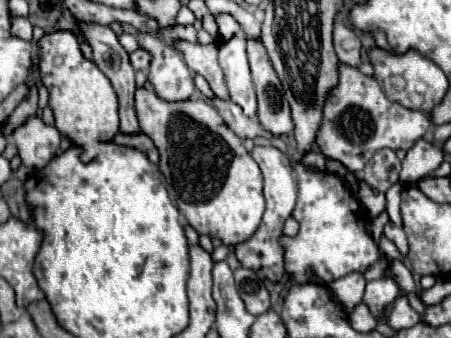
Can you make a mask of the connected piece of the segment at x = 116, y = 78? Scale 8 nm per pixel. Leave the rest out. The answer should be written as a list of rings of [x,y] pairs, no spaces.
[[[78,22],[84,36],[88,38],[92,50],[94,50],[94,64],[110,78],[114,90],[118,92],[118,98],[120,98],[120,132],[122,134],[138,134],[138,120],[136,120],[136,112],[134,112],[134,90],[136,90],[136,84],[134,84],[134,68],[128,60],[128,52],[120,46],[118,42],[118,36],[112,32],[110,26],[100,26],[100,24],[86,24],[86,22]]]

